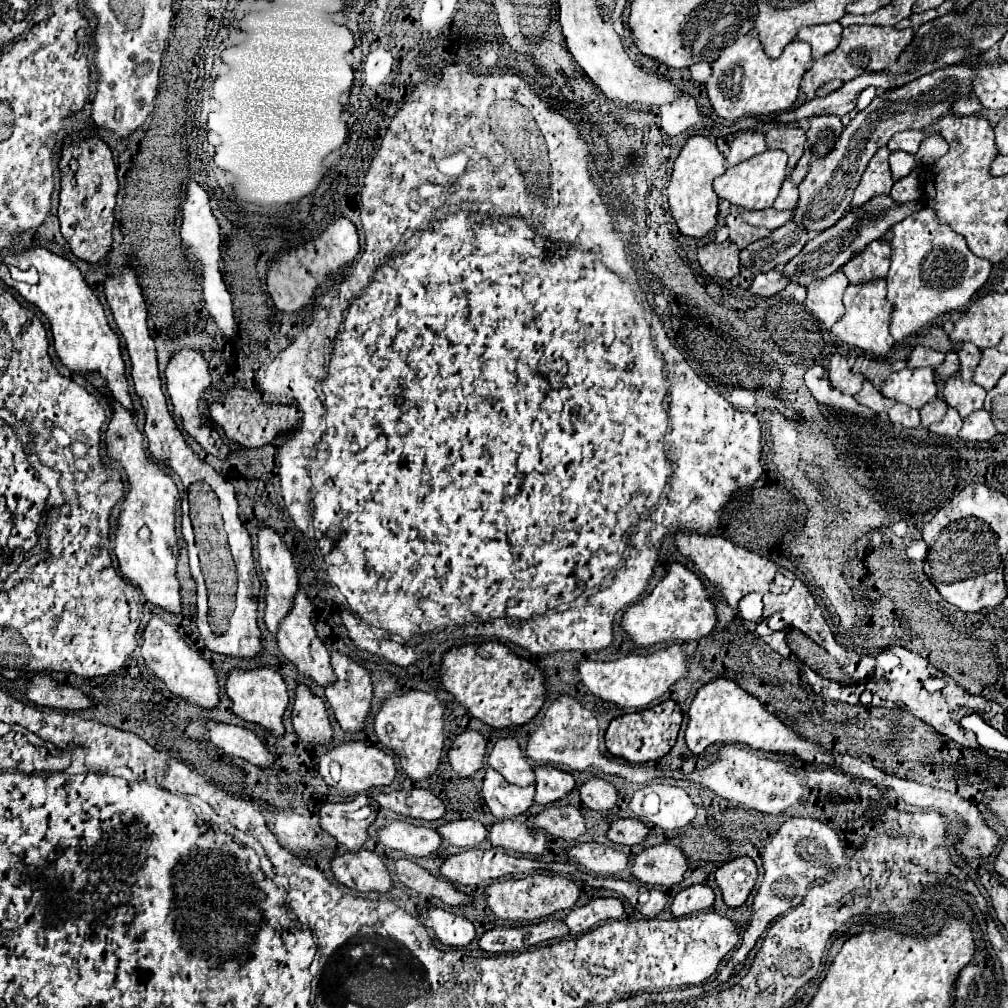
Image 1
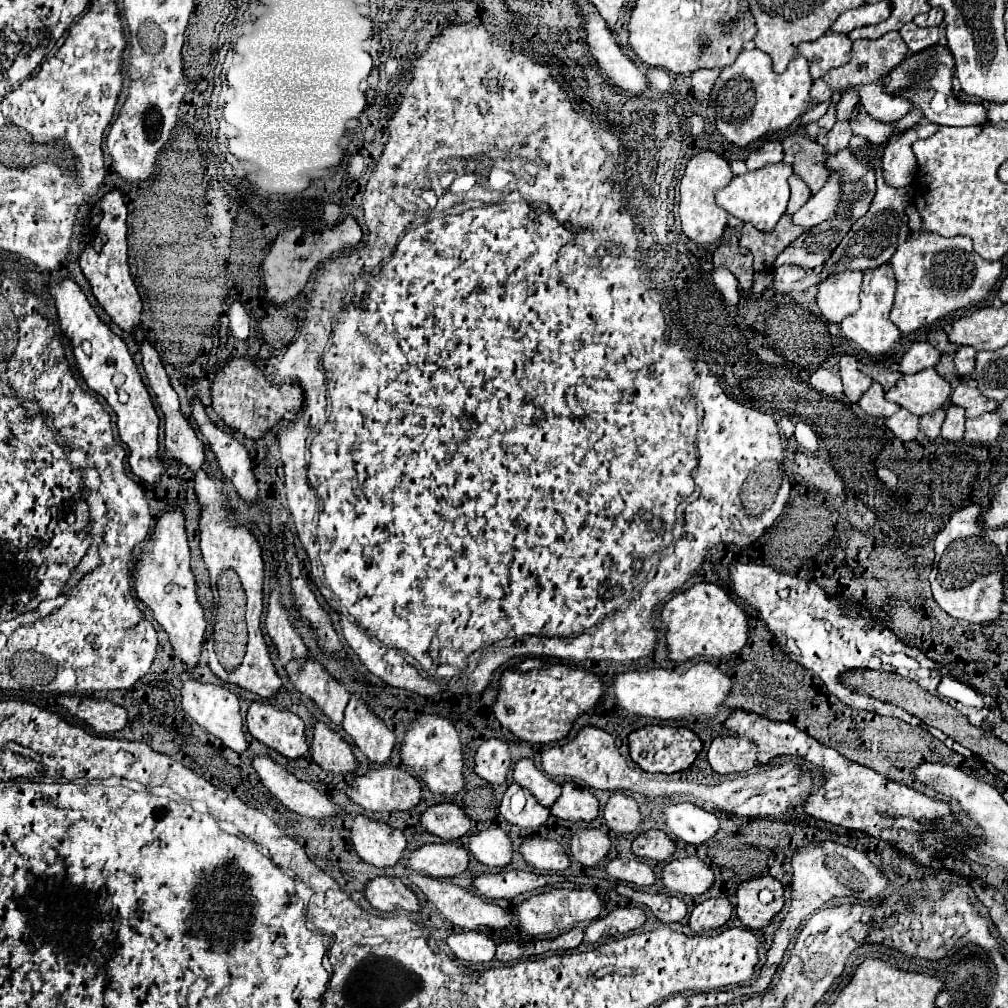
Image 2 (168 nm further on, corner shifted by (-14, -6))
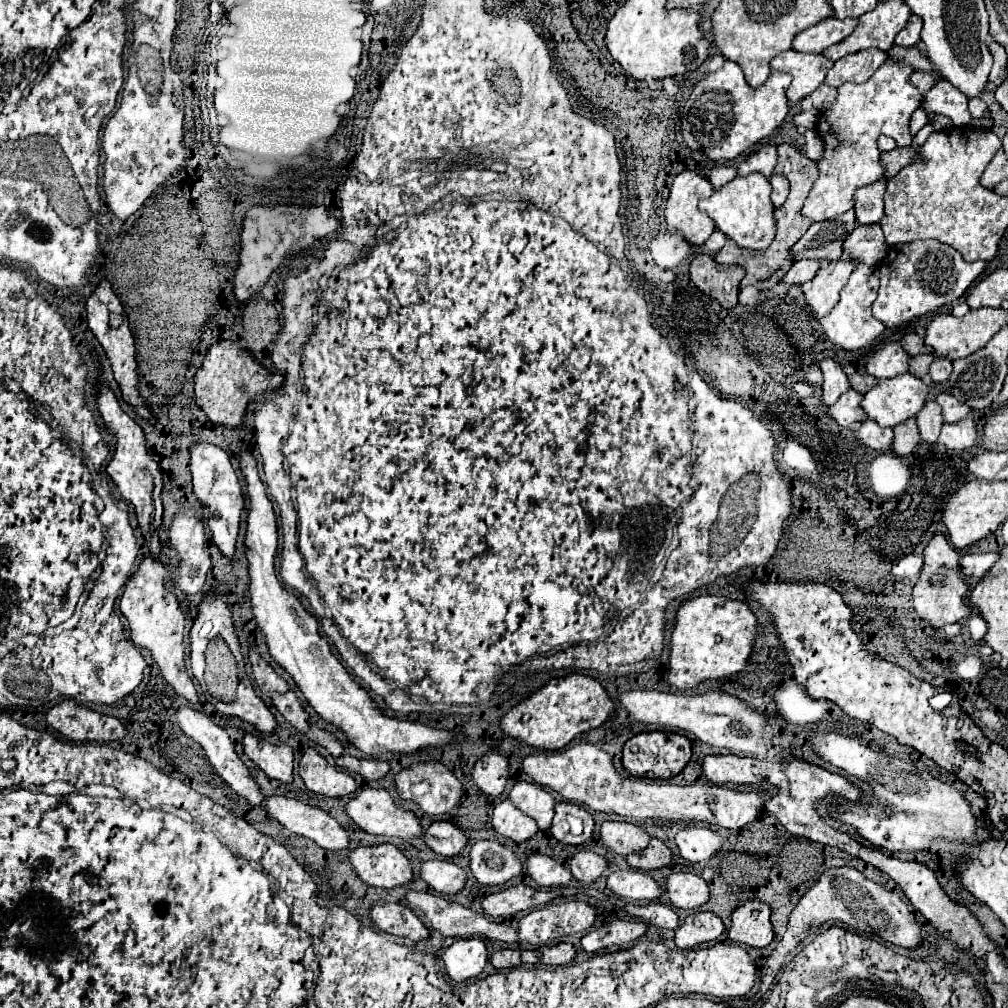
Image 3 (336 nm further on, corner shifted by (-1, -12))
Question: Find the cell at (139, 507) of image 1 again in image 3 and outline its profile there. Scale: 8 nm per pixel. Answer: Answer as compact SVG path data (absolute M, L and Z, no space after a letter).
M144 558L124 586L124 592L120 596L120 612L128 622L132 642L152 654L164 680L174 688L174 692L186 698L190 704L198 704L196 686L186 674L184 664L184 614L180 612L176 596L164 586L168 574L170 572L162 562L154 558Z

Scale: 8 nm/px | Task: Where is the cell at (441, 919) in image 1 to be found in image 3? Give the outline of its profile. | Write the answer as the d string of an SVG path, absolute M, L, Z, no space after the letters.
M480 938L470 940L456 940L444 954L442 954L446 972L452 980L464 982L482 974L488 952Z

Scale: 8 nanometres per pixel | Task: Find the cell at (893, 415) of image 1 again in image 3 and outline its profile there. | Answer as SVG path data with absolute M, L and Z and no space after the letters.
M864 420L860 428L854 432L858 444L872 448L872 450L890 450L890 440L894 436L892 428L880 428L874 420Z

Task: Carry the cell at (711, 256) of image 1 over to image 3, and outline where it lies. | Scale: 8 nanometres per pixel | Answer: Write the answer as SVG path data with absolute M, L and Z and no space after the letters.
M700 254L690 264L690 282L708 298L716 300L722 308L734 308L738 286L742 282L744 268L718 266L708 254Z

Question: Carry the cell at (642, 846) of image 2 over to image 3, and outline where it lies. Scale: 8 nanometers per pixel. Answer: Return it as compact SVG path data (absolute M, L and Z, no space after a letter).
M652 838L650 846L646 848L646 852L630 854L626 860L636 870L656 870L656 868L664 868L664 866L670 864L672 852L664 842Z

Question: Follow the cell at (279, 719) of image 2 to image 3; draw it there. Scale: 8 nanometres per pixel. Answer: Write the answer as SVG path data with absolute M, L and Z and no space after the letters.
M246 734L244 736L244 754L272 780L290 784L292 782L292 748L290 746L274 746L266 740Z

